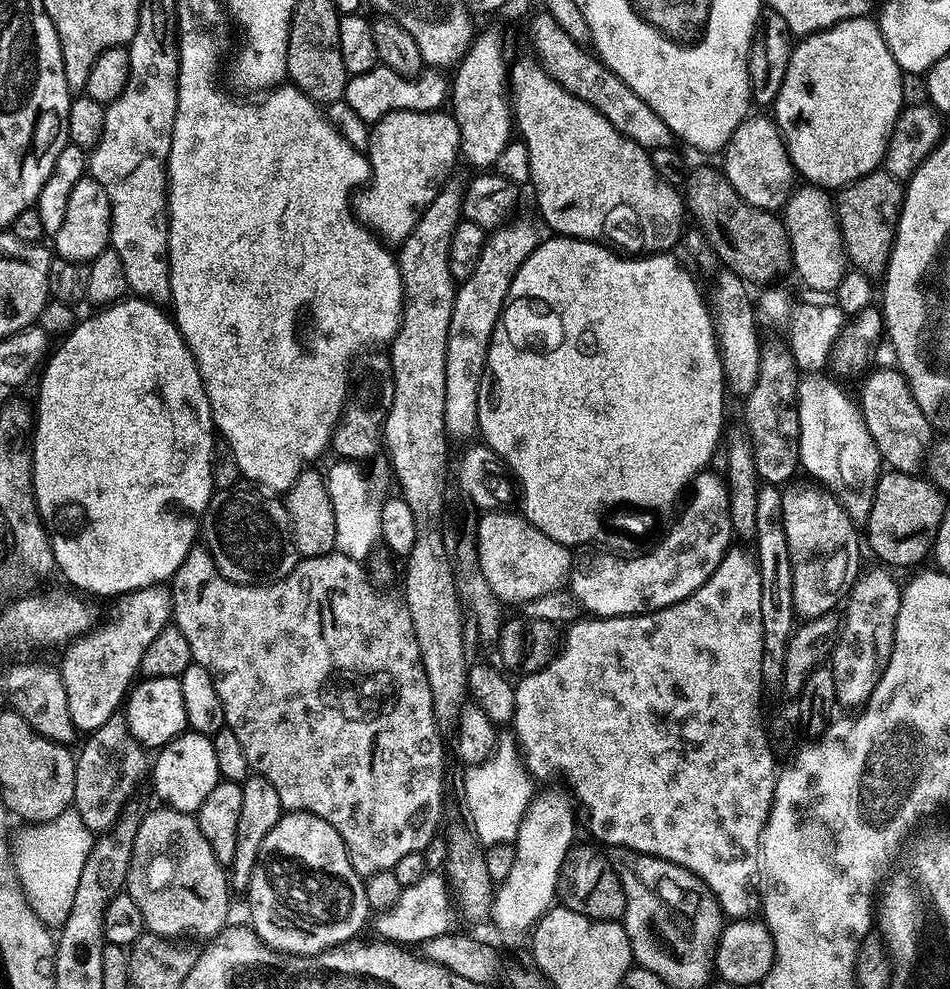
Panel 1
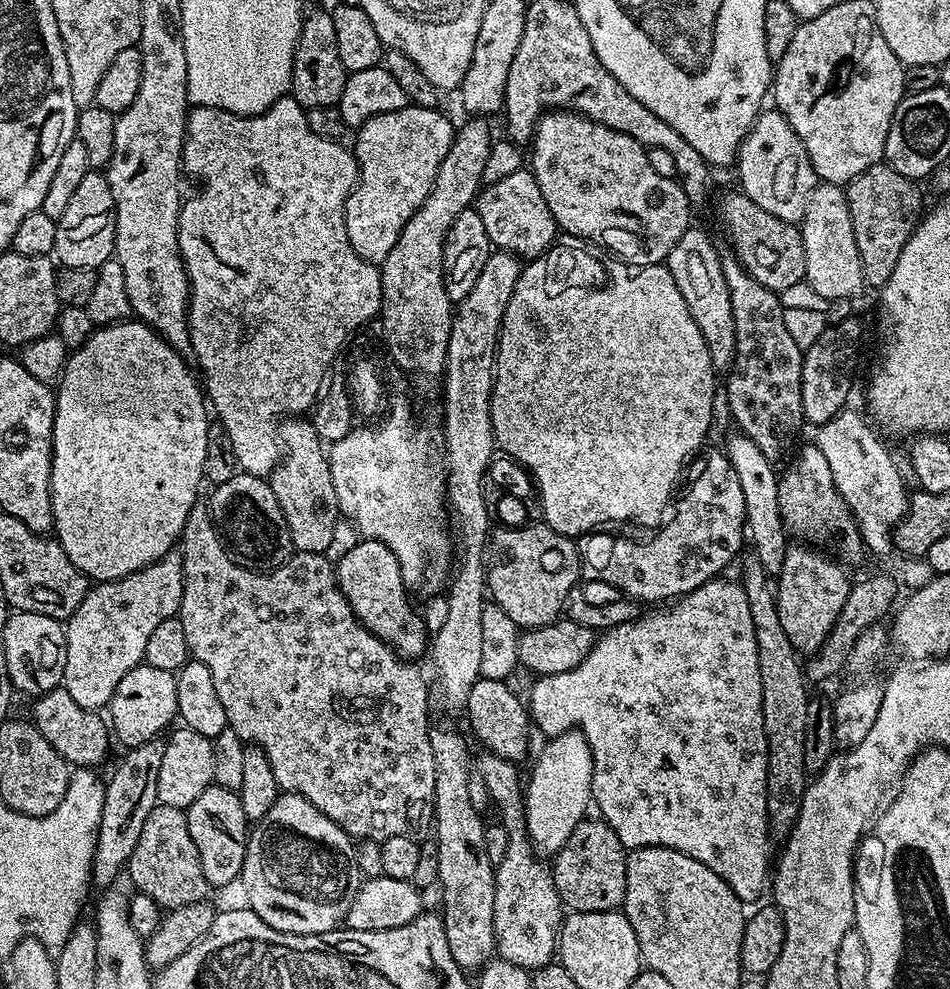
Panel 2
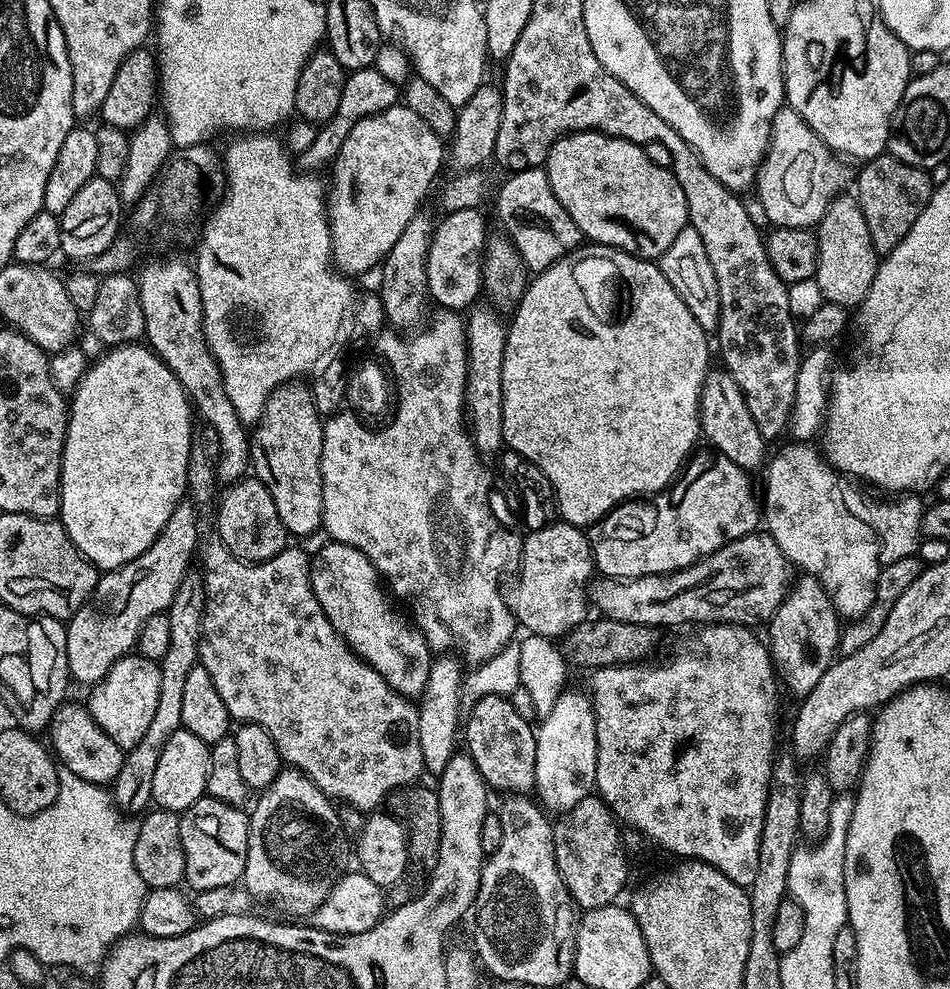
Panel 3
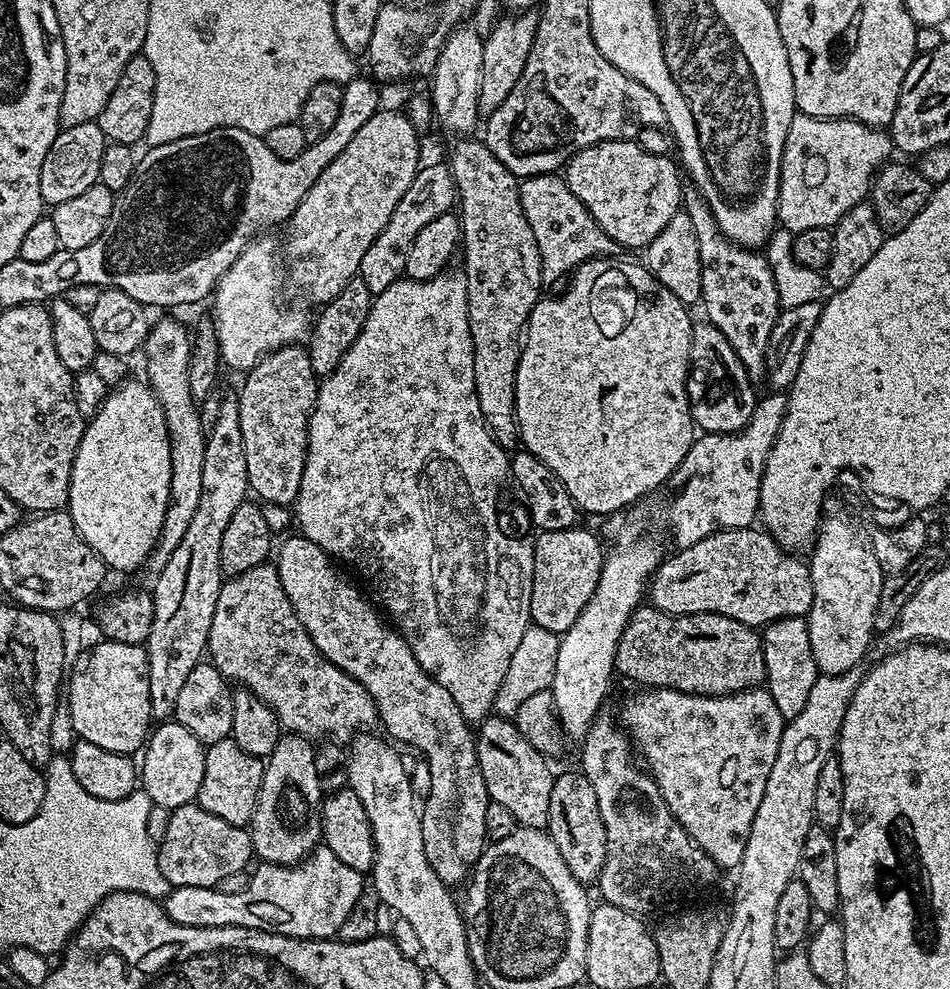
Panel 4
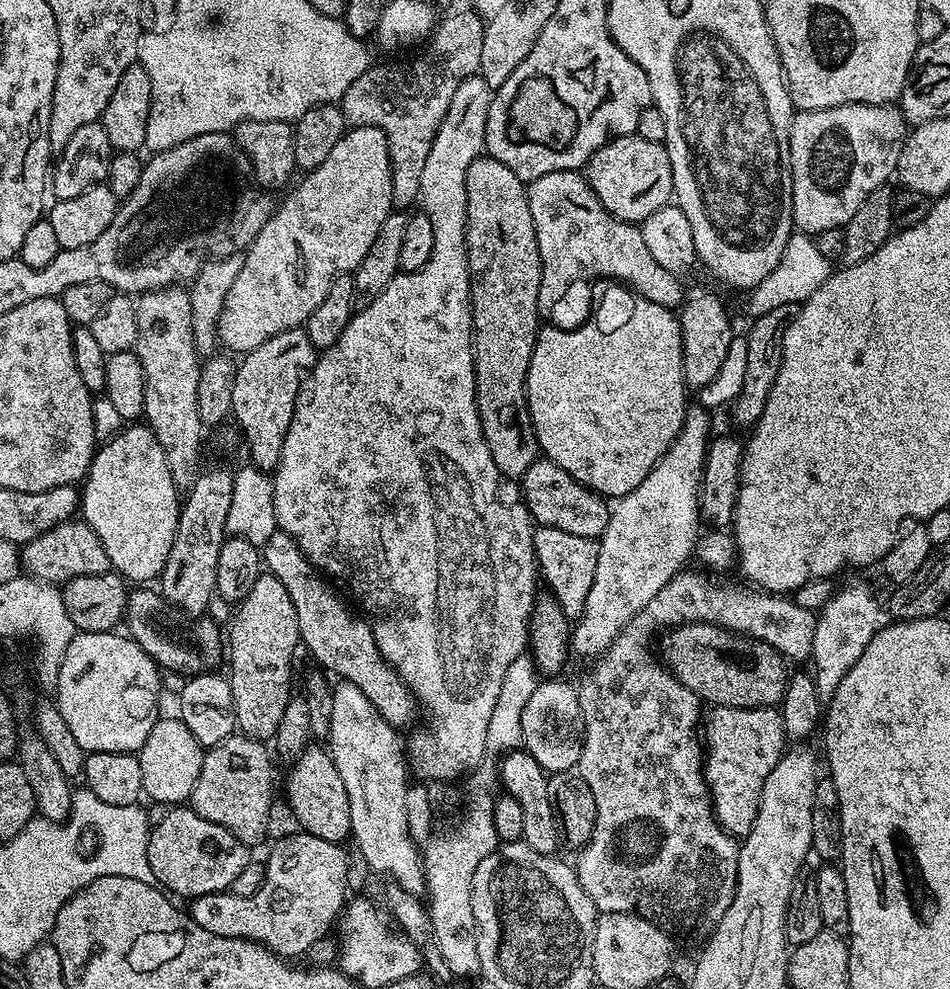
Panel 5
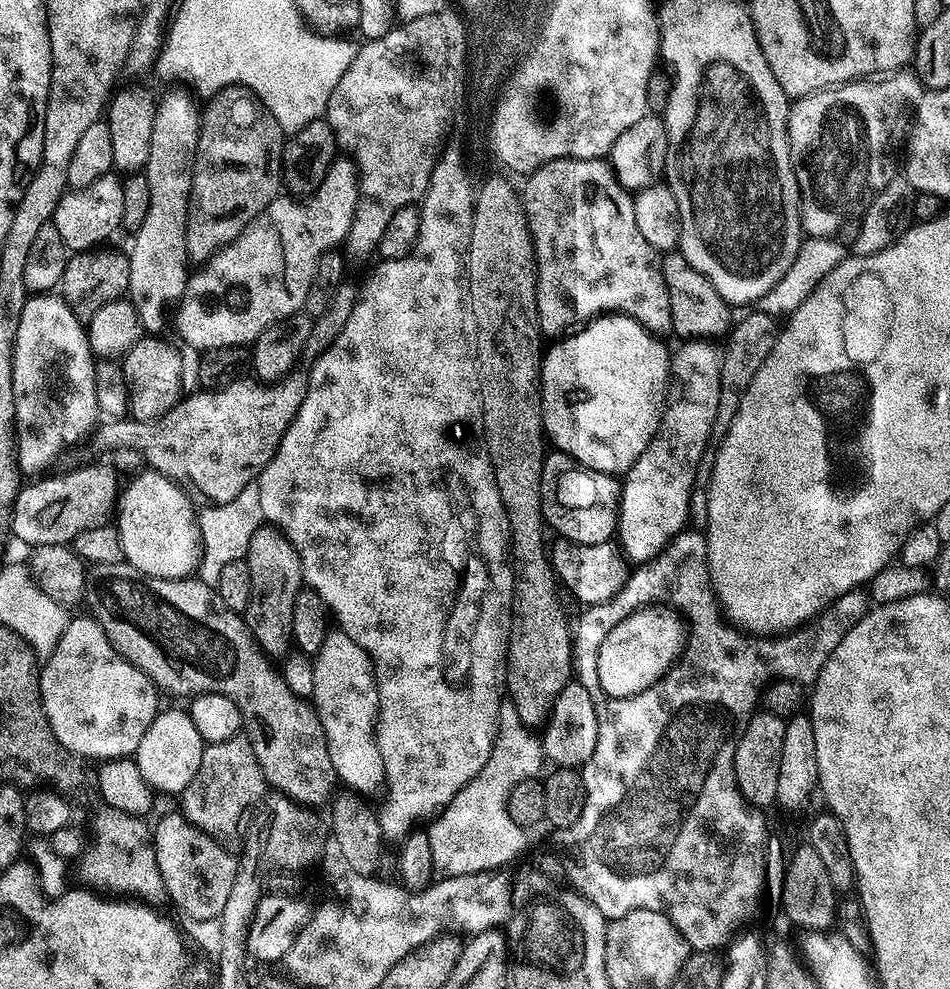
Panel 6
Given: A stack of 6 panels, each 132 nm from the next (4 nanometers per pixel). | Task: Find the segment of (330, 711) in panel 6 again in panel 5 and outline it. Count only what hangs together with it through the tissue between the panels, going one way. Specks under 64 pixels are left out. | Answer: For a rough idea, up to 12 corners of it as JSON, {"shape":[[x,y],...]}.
{"shape":[[358,688],[332,689],[326,747],[351,839],[376,872],[426,892],[406,822],[401,733]]}

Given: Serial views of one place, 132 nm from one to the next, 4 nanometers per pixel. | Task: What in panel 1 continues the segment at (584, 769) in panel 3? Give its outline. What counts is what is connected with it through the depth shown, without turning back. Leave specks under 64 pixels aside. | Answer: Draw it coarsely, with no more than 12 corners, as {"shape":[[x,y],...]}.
{"shape":[[537,795],[490,920],[524,932],[553,907],[576,820]]}

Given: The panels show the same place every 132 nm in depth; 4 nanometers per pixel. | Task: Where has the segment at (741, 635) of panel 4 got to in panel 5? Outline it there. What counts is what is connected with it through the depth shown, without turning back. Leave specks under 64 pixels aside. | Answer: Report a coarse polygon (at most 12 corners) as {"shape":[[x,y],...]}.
{"shape":[[681,622],[663,663],[701,701],[776,708],[789,665],[720,624]]}

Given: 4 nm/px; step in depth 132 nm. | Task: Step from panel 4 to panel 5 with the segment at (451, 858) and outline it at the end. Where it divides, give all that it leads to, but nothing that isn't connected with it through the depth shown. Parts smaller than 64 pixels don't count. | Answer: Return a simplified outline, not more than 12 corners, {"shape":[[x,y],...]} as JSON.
{"shape":[[277,530],[262,564],[294,602],[303,647],[404,730],[418,701],[355,616]]}

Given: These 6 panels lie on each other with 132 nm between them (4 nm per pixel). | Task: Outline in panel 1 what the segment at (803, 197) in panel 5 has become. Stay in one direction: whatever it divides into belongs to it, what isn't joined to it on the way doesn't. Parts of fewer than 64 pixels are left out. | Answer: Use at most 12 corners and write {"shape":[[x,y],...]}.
{"shape":[[749,115],[722,150],[745,202],[783,209],[794,169],[775,119]]}

